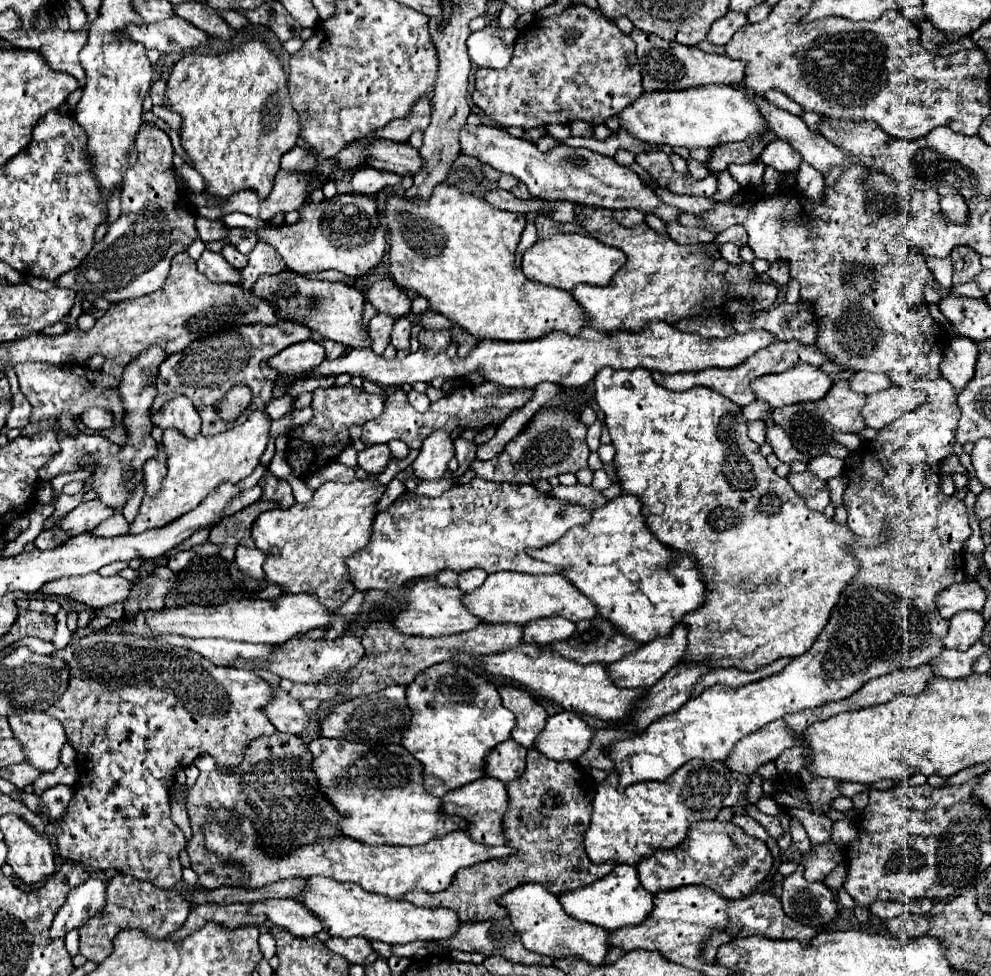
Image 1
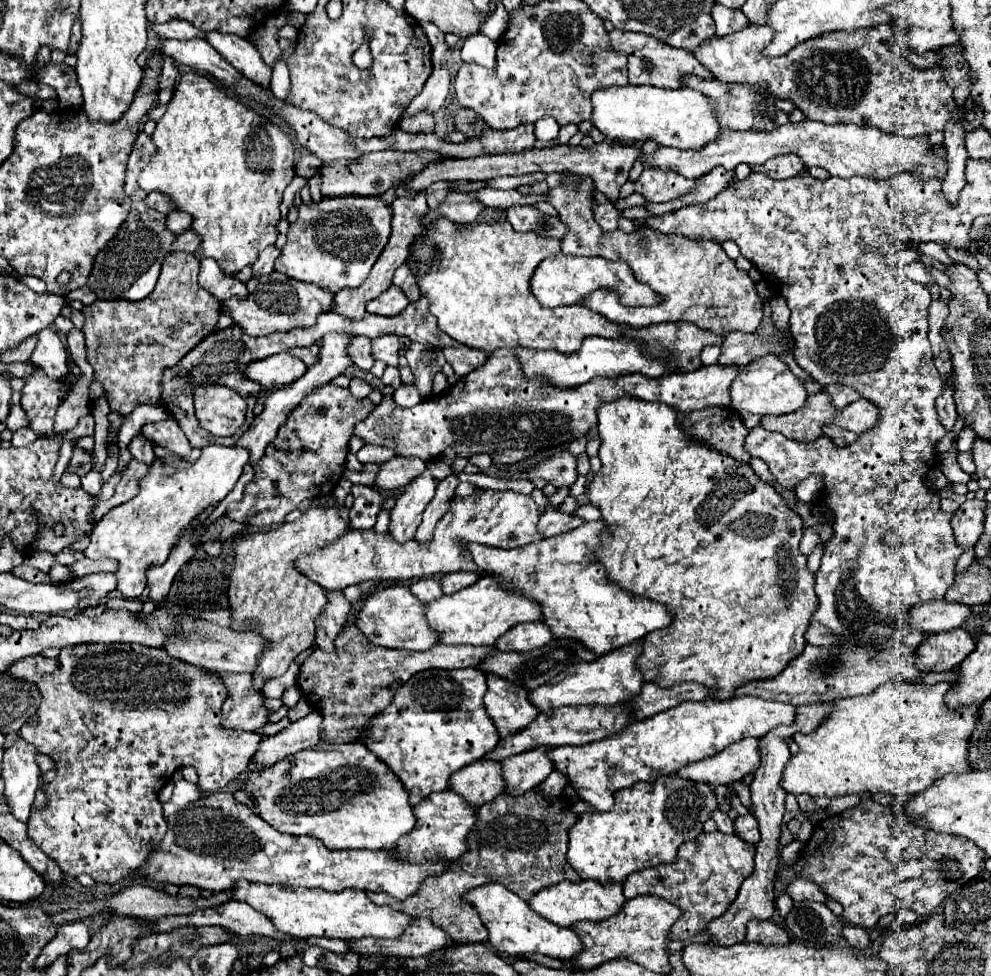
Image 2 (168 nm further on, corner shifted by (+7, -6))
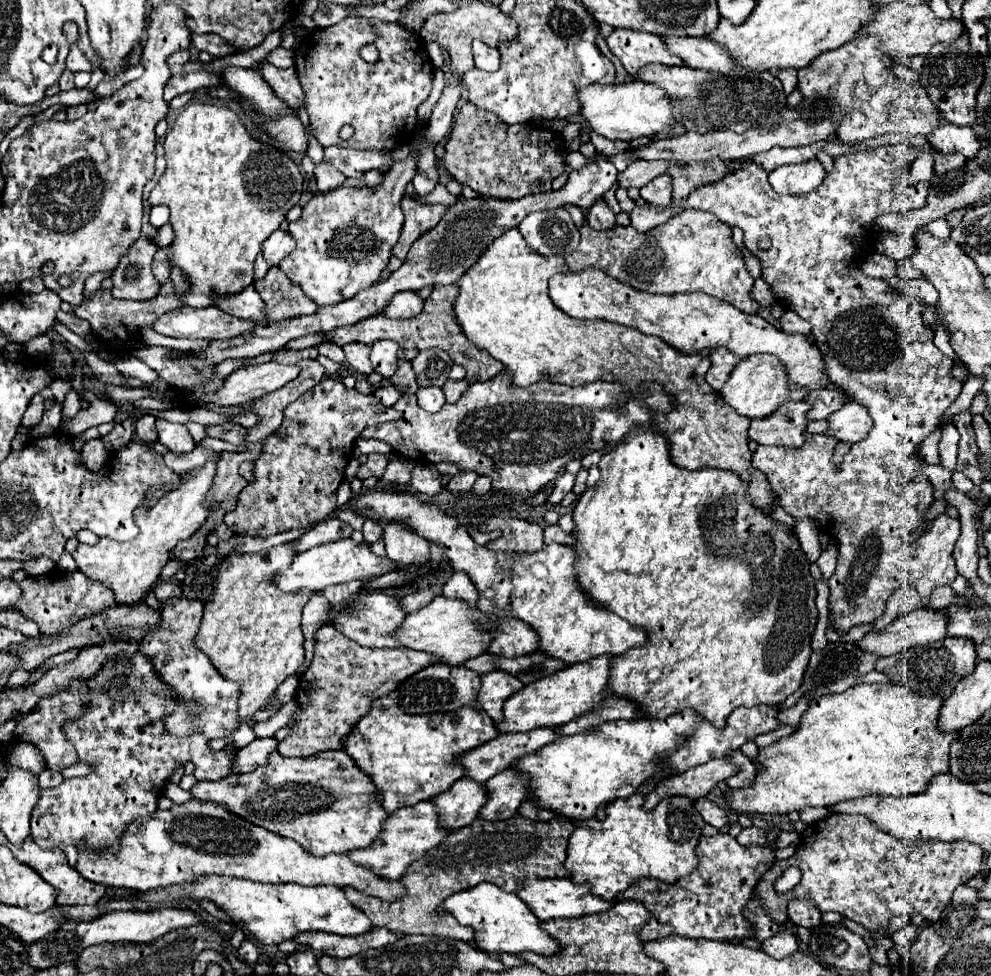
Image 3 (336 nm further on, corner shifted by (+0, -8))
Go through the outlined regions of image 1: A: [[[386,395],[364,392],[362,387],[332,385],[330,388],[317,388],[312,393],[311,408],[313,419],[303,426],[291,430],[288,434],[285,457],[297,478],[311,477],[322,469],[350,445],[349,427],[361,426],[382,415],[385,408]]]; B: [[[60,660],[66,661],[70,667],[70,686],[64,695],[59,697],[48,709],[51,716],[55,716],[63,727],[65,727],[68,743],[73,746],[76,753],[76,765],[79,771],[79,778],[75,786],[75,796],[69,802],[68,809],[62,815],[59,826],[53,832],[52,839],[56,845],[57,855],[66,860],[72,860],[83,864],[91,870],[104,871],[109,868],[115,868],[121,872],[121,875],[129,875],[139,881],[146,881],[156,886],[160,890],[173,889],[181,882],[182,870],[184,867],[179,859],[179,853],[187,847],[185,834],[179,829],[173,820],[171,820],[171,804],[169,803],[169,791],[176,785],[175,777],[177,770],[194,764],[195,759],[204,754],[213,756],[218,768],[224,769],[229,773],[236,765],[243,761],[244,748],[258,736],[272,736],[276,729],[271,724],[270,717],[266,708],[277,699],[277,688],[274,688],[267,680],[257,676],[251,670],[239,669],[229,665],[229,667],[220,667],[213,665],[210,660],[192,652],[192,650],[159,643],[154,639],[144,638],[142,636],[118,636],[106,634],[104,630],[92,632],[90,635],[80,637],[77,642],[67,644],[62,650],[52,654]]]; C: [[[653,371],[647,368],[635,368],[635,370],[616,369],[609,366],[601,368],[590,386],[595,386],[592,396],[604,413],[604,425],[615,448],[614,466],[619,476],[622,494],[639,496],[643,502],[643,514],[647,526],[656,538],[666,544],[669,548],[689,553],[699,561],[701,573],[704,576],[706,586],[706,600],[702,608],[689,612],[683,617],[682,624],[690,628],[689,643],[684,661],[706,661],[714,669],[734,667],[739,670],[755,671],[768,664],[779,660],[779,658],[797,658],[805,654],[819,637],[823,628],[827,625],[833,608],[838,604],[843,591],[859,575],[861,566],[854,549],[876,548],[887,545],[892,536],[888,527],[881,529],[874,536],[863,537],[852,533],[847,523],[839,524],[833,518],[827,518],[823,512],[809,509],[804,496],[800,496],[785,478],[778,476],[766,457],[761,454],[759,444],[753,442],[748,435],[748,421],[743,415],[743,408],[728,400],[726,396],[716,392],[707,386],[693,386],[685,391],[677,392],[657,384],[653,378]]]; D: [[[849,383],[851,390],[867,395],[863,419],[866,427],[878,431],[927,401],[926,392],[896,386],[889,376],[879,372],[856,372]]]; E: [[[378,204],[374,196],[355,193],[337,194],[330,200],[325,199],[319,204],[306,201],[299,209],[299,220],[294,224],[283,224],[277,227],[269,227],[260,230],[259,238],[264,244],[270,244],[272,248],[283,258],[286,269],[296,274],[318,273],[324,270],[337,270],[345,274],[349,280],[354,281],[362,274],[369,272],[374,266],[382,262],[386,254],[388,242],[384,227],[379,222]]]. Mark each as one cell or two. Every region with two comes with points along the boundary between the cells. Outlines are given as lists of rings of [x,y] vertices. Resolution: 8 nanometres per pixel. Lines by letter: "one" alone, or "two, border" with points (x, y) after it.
A: one
B: one
C: one
D: two, border (894, 385), (880, 391), (867, 395)
E: one

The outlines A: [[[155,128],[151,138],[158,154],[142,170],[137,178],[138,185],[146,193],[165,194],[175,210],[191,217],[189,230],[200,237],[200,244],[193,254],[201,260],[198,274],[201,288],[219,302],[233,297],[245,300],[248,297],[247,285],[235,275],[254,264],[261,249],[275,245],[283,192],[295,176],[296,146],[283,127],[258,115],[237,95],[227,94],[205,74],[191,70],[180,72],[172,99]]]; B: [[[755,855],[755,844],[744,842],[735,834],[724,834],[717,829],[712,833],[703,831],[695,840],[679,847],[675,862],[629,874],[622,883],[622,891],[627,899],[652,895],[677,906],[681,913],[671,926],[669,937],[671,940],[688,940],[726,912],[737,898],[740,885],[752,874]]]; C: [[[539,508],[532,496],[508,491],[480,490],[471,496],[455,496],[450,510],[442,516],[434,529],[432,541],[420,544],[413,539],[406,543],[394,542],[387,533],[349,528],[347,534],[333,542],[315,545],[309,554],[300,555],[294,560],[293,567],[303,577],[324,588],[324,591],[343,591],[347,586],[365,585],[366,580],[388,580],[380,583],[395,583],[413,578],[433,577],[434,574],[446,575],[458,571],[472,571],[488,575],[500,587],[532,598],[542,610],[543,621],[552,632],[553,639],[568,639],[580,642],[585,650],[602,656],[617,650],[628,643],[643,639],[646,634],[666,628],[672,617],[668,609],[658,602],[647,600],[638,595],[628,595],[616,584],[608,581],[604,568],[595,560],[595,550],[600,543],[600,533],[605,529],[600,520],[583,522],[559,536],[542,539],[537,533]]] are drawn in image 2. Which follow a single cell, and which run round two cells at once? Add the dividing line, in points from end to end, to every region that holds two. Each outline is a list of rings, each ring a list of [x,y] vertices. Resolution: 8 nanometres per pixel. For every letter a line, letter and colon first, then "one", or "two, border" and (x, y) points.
A: two, border (200, 259), (204, 257), (212, 258), (224, 274), (234, 276)
B: one
C: two, border (543, 540), (509, 548), (477, 542), (469, 543), (465, 547), (480, 572)

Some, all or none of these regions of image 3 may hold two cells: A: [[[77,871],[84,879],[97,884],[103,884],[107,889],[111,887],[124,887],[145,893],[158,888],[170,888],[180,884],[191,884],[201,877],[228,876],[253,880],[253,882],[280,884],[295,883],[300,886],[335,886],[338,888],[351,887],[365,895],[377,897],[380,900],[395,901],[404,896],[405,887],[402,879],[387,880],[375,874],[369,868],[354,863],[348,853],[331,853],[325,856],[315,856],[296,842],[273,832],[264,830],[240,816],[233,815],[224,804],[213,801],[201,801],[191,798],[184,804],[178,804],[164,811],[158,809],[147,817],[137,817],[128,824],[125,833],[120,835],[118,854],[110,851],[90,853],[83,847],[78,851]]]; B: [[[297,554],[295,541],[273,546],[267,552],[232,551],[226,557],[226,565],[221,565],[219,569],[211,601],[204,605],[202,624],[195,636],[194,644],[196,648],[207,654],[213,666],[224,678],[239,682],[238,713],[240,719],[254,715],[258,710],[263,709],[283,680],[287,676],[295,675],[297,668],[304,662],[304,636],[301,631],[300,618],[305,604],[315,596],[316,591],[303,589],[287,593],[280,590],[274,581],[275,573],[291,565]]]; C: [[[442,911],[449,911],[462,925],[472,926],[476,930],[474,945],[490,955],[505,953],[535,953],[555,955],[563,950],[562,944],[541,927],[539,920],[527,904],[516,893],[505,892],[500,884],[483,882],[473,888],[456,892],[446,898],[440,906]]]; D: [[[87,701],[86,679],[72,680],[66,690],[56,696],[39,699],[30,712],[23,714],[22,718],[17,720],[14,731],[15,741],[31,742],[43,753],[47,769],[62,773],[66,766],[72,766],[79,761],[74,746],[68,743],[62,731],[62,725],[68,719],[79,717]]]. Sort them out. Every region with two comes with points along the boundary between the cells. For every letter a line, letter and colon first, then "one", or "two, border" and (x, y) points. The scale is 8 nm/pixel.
A: one
B: one
C: one
D: one

